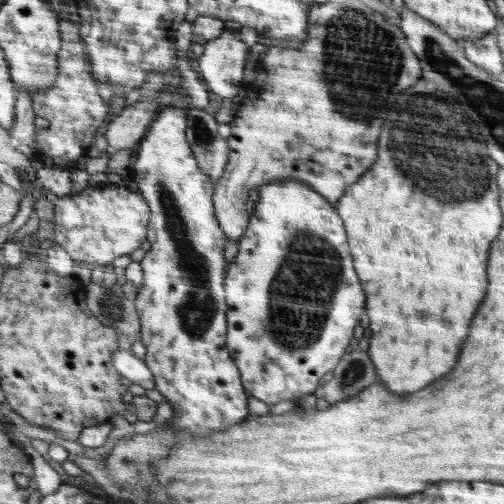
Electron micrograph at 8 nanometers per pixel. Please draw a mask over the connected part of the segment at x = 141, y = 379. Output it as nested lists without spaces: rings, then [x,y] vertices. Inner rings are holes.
[[[128,349],[116,350],[112,354],[112,365],[120,376],[128,378],[132,383],[143,386],[145,389],[154,388],[154,375],[144,361]]]

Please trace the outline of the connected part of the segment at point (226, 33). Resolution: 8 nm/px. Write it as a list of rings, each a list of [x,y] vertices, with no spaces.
[[[223,30],[216,39],[204,42],[204,53],[198,58],[198,68],[208,91],[221,98],[232,98],[242,85],[248,47],[244,46],[239,37],[239,34],[230,30]]]

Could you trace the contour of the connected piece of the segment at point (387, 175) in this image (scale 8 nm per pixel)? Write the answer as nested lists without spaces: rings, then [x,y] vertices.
[[[418,80],[412,88],[402,92],[398,102],[392,106],[377,142],[378,157],[370,165],[370,168],[365,173],[362,173],[360,179],[344,191],[344,195],[338,199],[338,204],[335,208],[340,218],[344,220],[350,252],[354,256],[354,268],[356,268],[356,274],[360,276],[362,288],[366,292],[366,316],[370,318],[370,328],[372,328],[370,352],[367,353],[370,354],[370,359],[372,359],[374,367],[378,370],[378,378],[392,392],[398,392],[398,394],[400,392],[416,392],[416,390],[428,386],[432,380],[436,380],[436,378],[440,378],[440,376],[444,376],[446,372],[452,370],[452,366],[456,362],[456,354],[458,354],[458,350],[460,350],[460,346],[462,346],[462,342],[464,342],[464,338],[468,334],[470,320],[472,320],[472,316],[474,316],[476,308],[480,306],[480,302],[484,298],[484,292],[486,292],[486,260],[488,260],[490,245],[498,237],[498,233],[502,228],[503,214],[499,205],[500,190],[495,179],[498,166],[488,155],[484,140],[480,142],[476,138],[482,140],[480,131],[470,119],[470,116],[466,116],[466,112],[458,104],[458,100],[450,98],[448,94],[444,94],[440,90],[428,92],[428,82]]]

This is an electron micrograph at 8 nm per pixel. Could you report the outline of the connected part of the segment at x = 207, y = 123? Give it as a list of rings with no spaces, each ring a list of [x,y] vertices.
[[[188,107],[186,140],[194,153],[198,166],[212,186],[224,174],[229,158],[229,148],[225,138],[217,133],[217,122],[211,116],[211,110]]]

